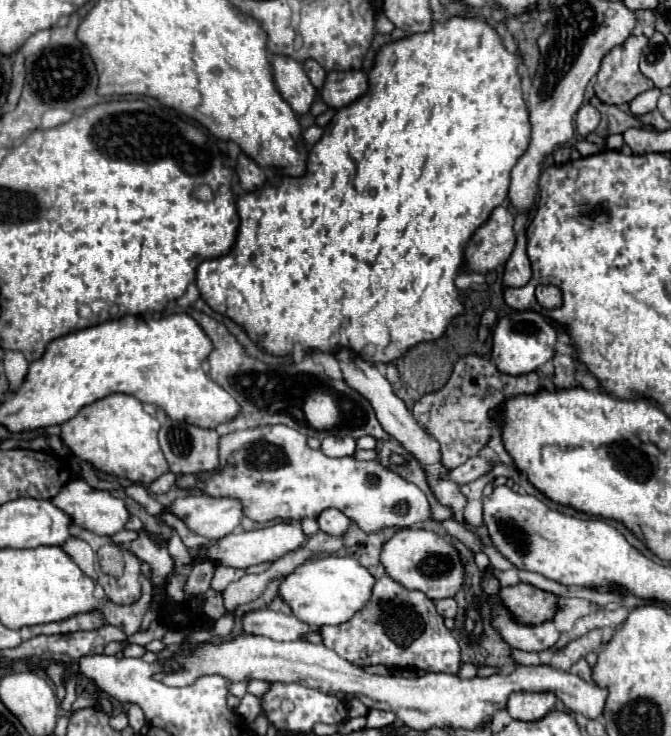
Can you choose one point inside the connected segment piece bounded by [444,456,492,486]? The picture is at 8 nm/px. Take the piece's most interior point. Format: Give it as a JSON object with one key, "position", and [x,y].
{"position":[474,468]}

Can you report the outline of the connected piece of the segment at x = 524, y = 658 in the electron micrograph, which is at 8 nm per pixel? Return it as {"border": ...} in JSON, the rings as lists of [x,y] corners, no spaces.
{"border":[[[510,650],[510,656],[512,656],[512,660],[514,660],[514,662],[518,662],[518,664],[526,664],[526,666],[530,666],[530,664],[540,664],[540,658],[538,658],[538,654],[536,654],[536,652]]]}

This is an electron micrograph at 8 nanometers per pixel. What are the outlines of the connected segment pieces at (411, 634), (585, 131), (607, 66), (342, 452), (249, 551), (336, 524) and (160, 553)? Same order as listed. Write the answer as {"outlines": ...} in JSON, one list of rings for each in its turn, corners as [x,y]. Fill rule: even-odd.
{"outlines":[[[[384,576],[374,584],[374,598],[362,614],[356,614],[350,622],[338,626],[322,626],[320,634],[326,648],[360,668],[382,664],[386,668],[416,668],[424,672],[458,674],[462,664],[460,646],[444,626],[434,602],[422,592],[406,590],[390,576]]],[[[584,104],[580,110],[578,110],[578,116],[576,116],[576,128],[582,136],[588,136],[590,132],[596,130],[596,126],[600,124],[600,112],[590,106],[590,104]]],[[[628,36],[626,38],[626,42],[624,44],[620,44],[620,46],[616,46],[616,48],[612,48],[606,56],[604,56],[604,60],[602,60],[602,66],[600,66],[600,70],[598,70],[598,74],[596,74],[596,84],[594,84],[594,92],[596,92],[596,96],[602,100],[602,102],[606,102],[606,104],[630,104],[638,94],[642,94],[642,92],[646,92],[646,90],[650,90],[654,84],[646,78],[646,76],[642,76],[642,72],[638,70],[638,58],[640,58],[640,54],[642,54],[642,48],[648,44],[648,38],[646,36]]],[[[328,436],[322,440],[320,450],[326,456],[342,458],[342,456],[352,456],[356,446],[354,446],[354,438],[350,438],[350,436]]],[[[278,522],[268,528],[252,530],[252,532],[242,532],[242,534],[228,534],[222,538],[218,544],[212,548],[202,548],[200,560],[212,560],[216,564],[232,566],[232,568],[248,568],[252,564],[262,564],[262,562],[276,562],[282,556],[298,550],[306,540],[306,534],[302,532],[298,522]]],[[[326,508],[320,516],[318,516],[318,524],[320,530],[326,534],[334,534],[334,536],[342,536],[348,530],[350,520],[336,508]]],[[[140,532],[138,540],[134,540],[130,544],[130,550],[132,550],[132,554],[136,554],[136,558],[150,564],[150,568],[152,568],[152,584],[166,582],[166,576],[172,572],[172,566],[174,566],[166,546],[156,544],[146,532]]]]}

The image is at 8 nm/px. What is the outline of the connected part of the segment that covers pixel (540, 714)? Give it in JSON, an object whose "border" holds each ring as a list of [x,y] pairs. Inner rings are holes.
{"border":[[[514,692],[508,700],[508,714],[514,720],[540,720],[554,710],[556,700],[550,692]]]}

